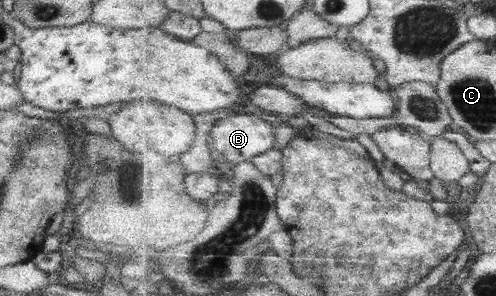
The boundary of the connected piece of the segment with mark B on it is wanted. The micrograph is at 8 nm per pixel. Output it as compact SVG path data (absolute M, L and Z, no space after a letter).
M244 112L216 122L210 136L212 149L221 155L221 160L239 164L274 149L277 142L277 132L270 122Z

